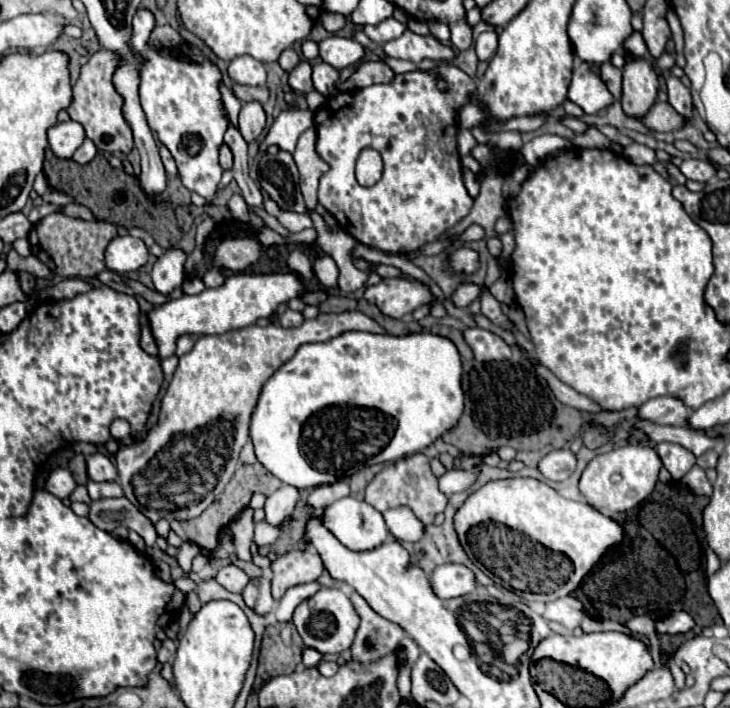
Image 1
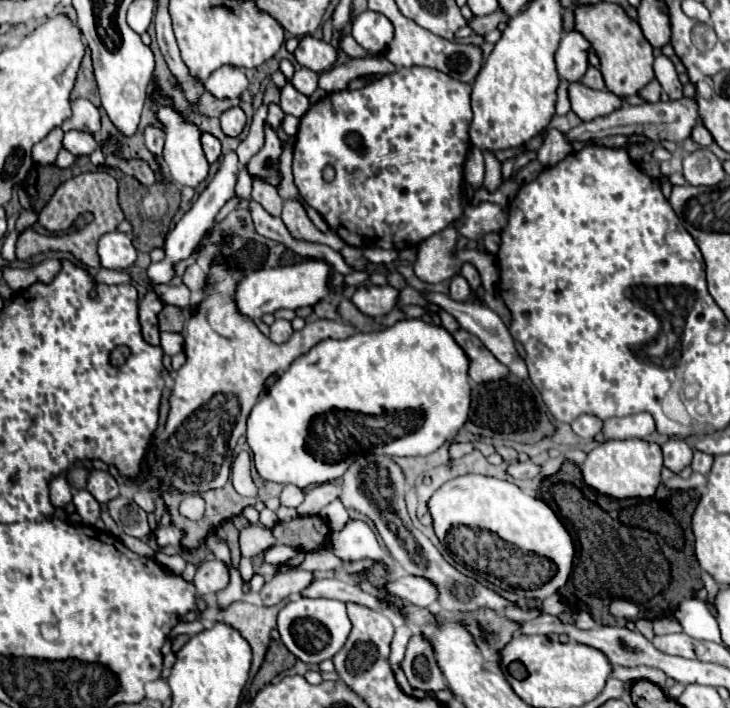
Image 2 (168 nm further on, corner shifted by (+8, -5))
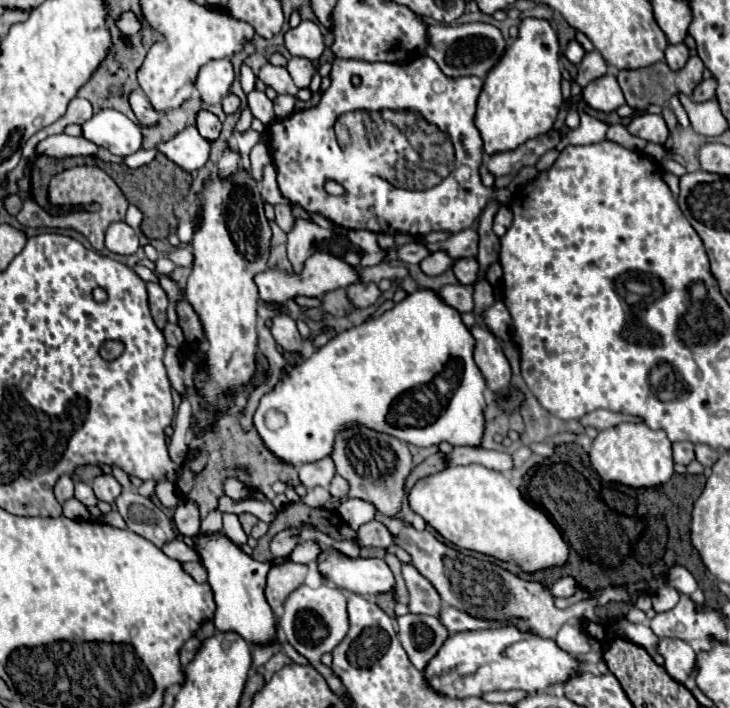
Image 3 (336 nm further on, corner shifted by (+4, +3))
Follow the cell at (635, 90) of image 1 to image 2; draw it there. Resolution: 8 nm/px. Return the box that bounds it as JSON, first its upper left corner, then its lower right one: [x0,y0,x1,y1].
[574,2,652,96]

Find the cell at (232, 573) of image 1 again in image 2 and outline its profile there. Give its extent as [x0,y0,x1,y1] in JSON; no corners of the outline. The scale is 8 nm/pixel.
[192,560,228,594]

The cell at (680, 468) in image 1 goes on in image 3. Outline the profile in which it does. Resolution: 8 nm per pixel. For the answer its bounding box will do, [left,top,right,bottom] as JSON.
[674,442,694,464]

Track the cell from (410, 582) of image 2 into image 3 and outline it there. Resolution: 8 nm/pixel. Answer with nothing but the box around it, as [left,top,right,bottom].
[316,550,396,594]

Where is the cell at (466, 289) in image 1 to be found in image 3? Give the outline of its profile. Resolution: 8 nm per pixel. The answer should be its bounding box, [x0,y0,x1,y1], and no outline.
[452,258,478,284]

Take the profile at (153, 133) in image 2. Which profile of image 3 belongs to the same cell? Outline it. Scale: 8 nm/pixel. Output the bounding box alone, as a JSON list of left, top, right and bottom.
[130,90,160,126]

